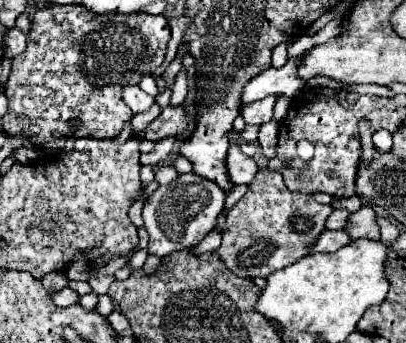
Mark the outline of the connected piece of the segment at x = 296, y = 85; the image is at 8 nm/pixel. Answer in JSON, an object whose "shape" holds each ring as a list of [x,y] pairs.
{"shape":[[[297,56],[297,58],[291,58],[285,66],[281,66],[281,68],[267,68],[267,72],[261,72],[259,76],[255,76],[255,80],[249,80],[247,84],[245,84],[245,88],[243,88],[243,94],[241,94],[241,110],[247,106],[247,104],[251,104],[251,102],[255,102],[255,100],[259,100],[259,98],[265,98],[265,96],[269,96],[269,94],[283,94],[283,96],[287,96],[287,98],[295,98],[295,94],[305,86],[303,82],[299,82],[299,78],[297,78],[297,60],[299,60],[301,56]]]}

